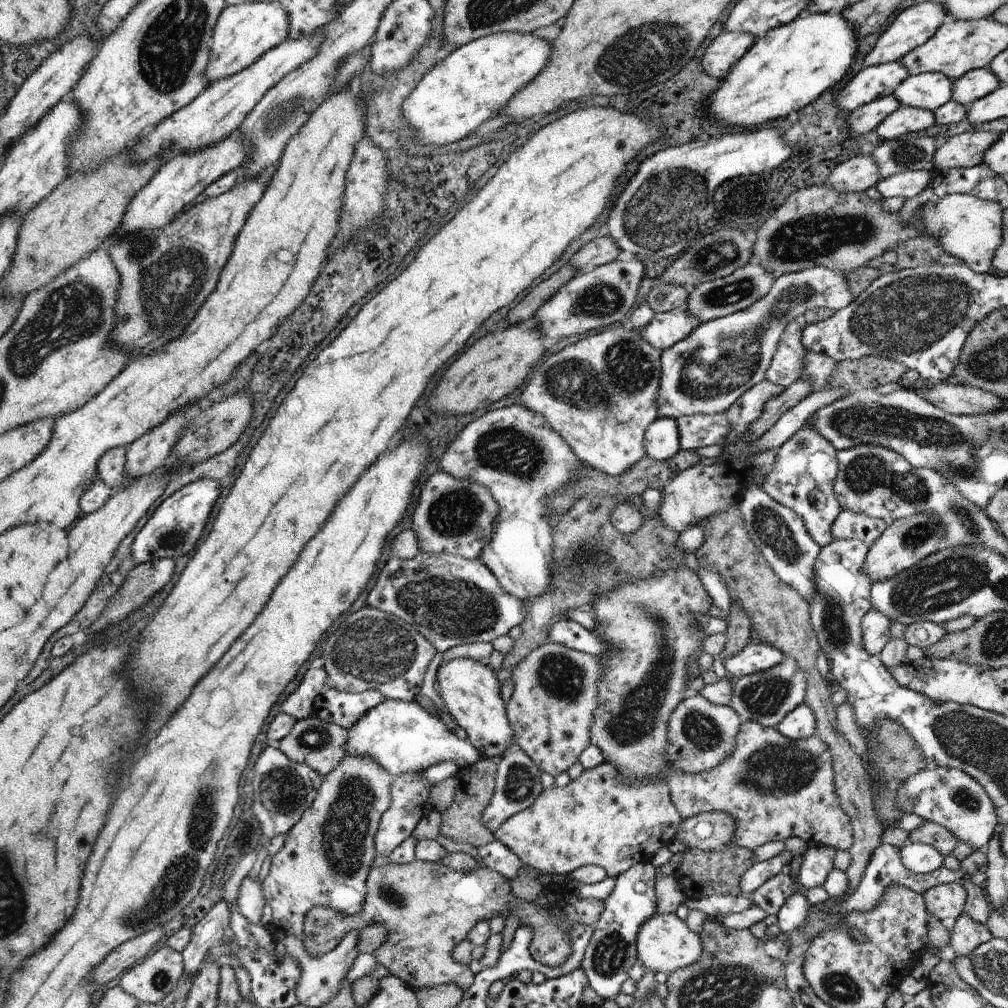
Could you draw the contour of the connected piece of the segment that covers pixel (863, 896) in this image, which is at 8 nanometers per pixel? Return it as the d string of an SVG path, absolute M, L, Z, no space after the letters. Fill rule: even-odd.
M881 844L881 846L878 846L878 848L874 850L874 854L872 854L872 858L870 858L870 862L868 862L868 866L866 866L866 870L864 870L864 875L862 876L862 880L860 880L860 884L858 884L858 888L856 888L846 900L834 902L828 910L830 910L830 914L834 914L834 916L847 915L850 912L856 912L856 910L858 910L858 912L868 912L868 910L874 910L874 908L878 906L878 902L880 902L880 900L884 898L884 894L886 894L886 888L890 888L890 886L904 886L904 888L916 892L916 894L920 896L924 896L928 890L936 886L954 882L958 883L961 882L964 877L965 873L963 871L956 870L956 872L954 872L954 870L947 870L944 867L930 873L911 872L902 864L900 847Z

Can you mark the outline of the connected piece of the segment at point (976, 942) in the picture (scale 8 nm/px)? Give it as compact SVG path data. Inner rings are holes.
M964 913L960 918L949 923L949 929L949 954L958 958L972 954L972 950L976 950L978 946L993 938L984 925L975 922Z

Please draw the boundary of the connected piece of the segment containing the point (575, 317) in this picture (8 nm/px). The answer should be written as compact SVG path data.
M632 258L614 260L591 272L578 274L538 308L533 320L539 324L544 337L562 339L621 323L634 307L645 268L645 262Z

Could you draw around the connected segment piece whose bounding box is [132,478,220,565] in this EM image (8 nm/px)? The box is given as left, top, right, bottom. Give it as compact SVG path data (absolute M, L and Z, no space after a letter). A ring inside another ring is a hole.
M202 478L196 482L190 482L169 498L166 498L158 506L152 517L146 518L137 532L132 544L132 558L135 565L156 561L162 558L178 558L194 550L198 538L204 534L206 522L208 522L208 512L212 506L218 502L220 490L218 482L212 478Z

